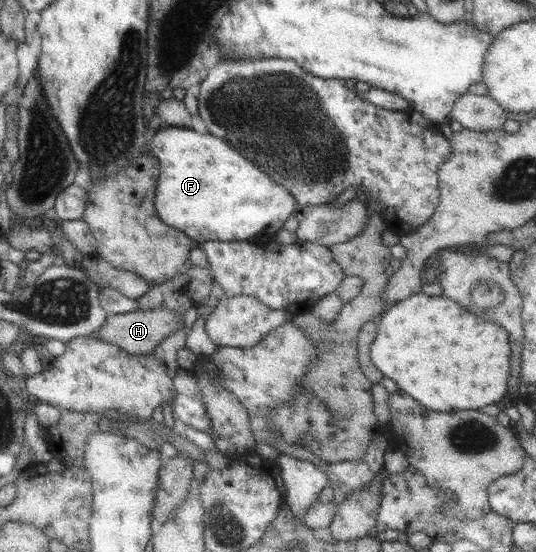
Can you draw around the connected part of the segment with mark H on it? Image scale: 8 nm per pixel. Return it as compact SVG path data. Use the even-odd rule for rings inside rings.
M134 309L124 314L107 315L106 322L89 335L113 344L128 354L146 355L151 353L165 336L178 329L188 331L183 327L182 316L174 313L172 309Z

